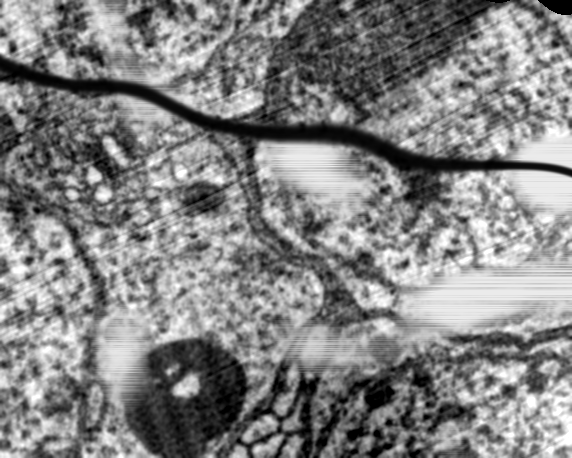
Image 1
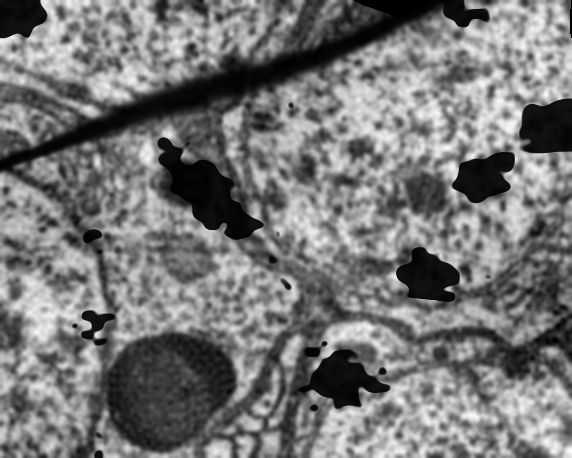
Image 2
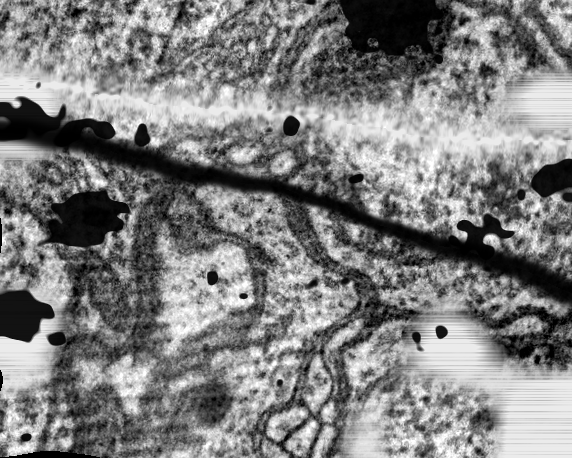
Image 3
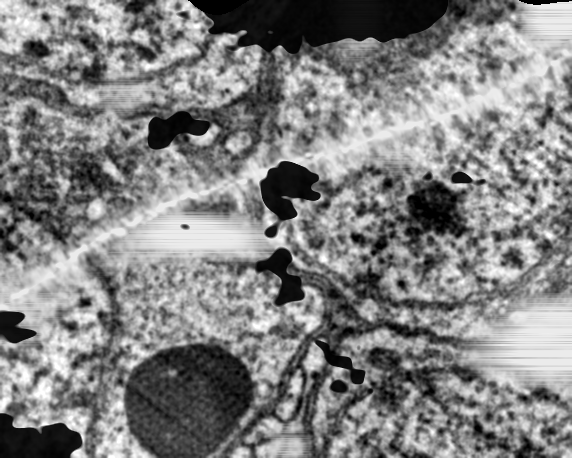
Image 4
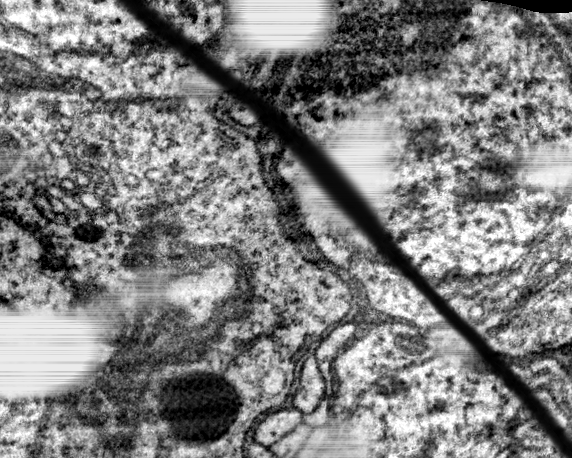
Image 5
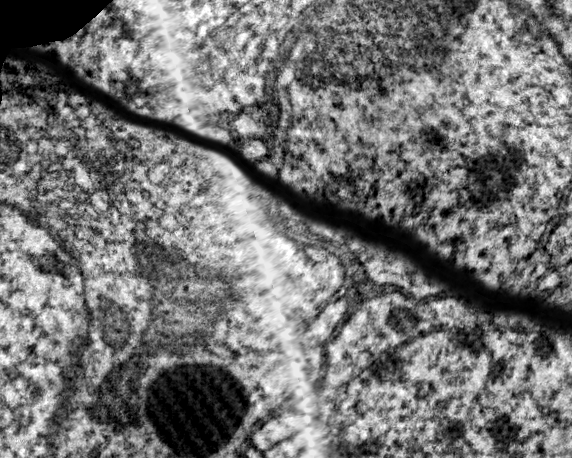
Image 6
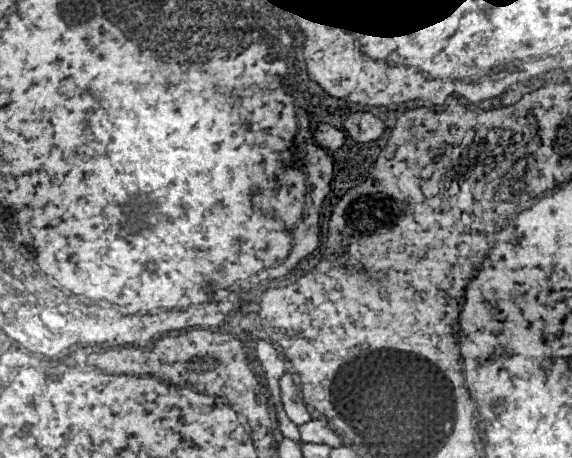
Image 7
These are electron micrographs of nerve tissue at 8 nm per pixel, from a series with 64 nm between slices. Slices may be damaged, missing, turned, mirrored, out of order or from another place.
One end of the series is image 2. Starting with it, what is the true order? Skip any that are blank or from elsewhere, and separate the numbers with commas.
2, 7, 4, 1, 6, 5, 3

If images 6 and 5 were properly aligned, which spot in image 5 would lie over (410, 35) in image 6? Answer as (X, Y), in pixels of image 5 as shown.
(411, 37)

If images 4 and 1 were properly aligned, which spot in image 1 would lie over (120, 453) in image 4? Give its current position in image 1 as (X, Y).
(113, 451)

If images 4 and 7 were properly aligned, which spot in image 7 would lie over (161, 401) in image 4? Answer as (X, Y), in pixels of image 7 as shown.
(418, 405)

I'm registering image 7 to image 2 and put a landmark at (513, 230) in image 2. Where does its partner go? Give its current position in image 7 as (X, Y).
(50, 249)

